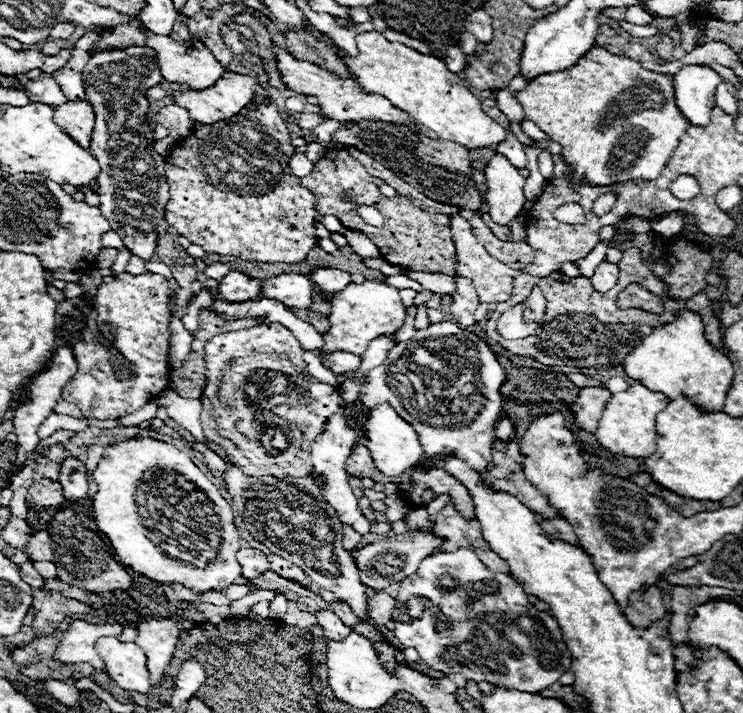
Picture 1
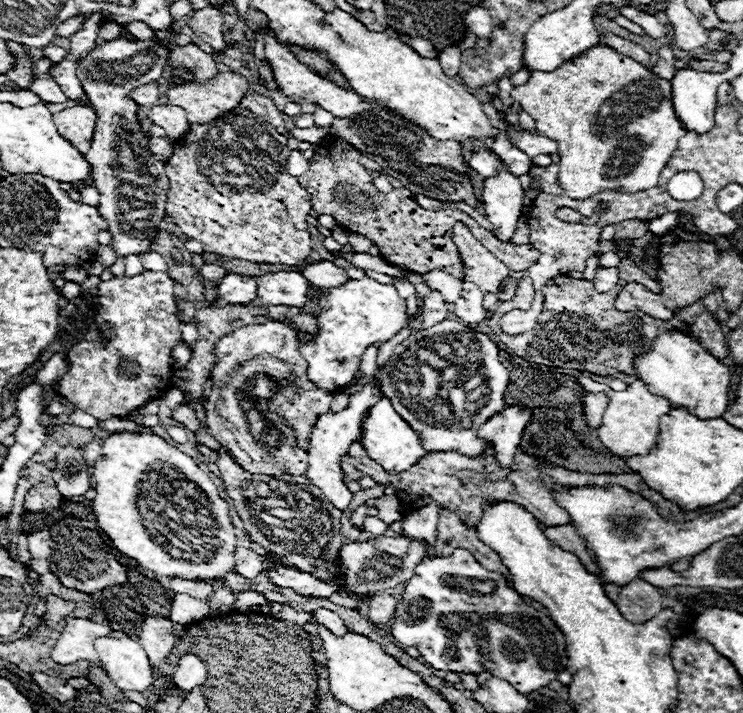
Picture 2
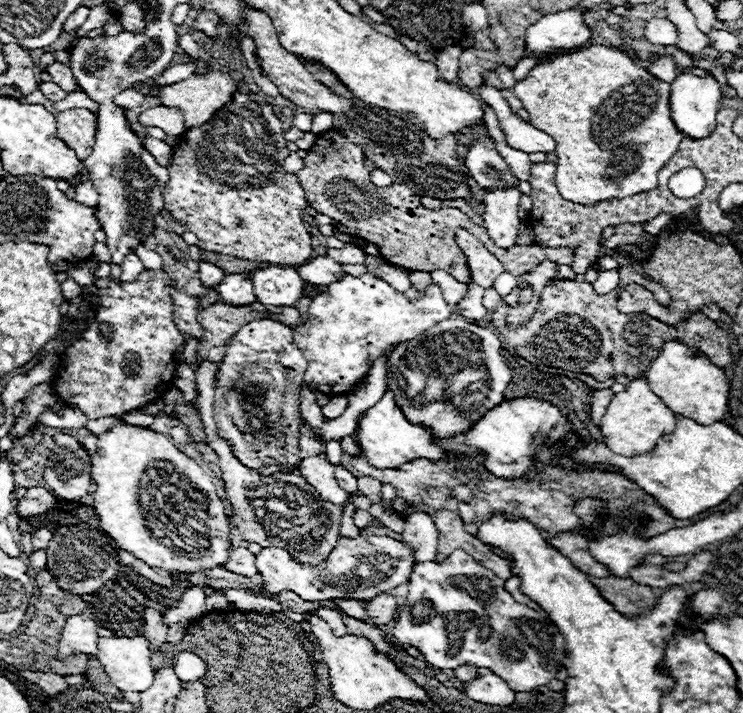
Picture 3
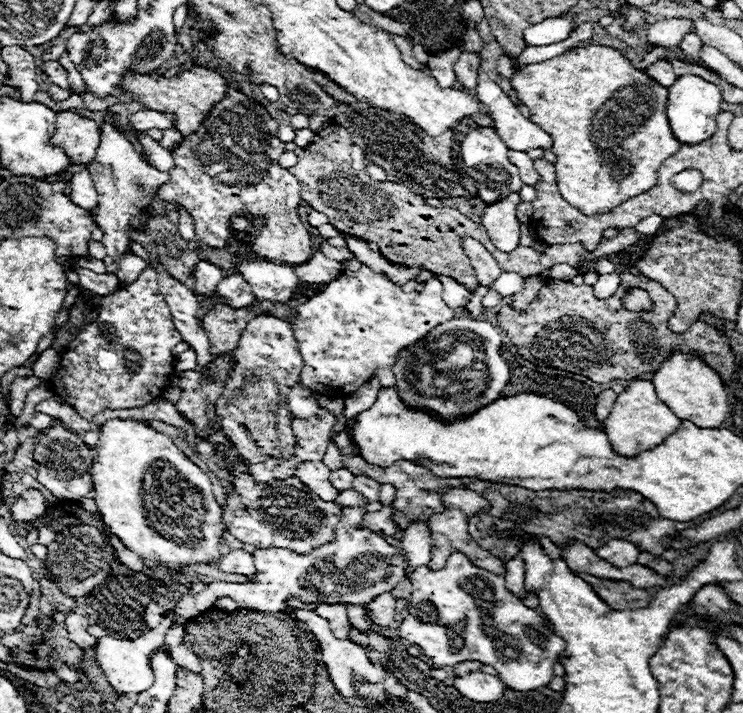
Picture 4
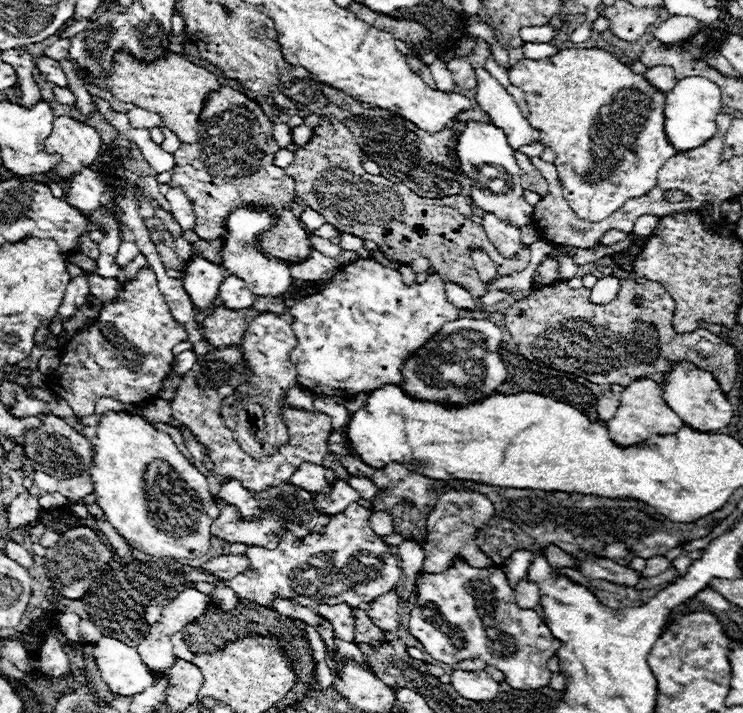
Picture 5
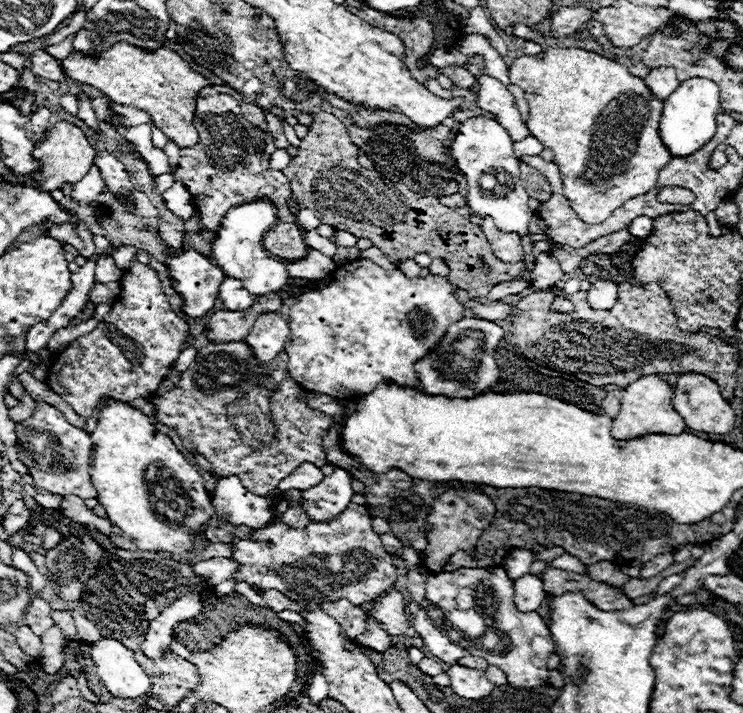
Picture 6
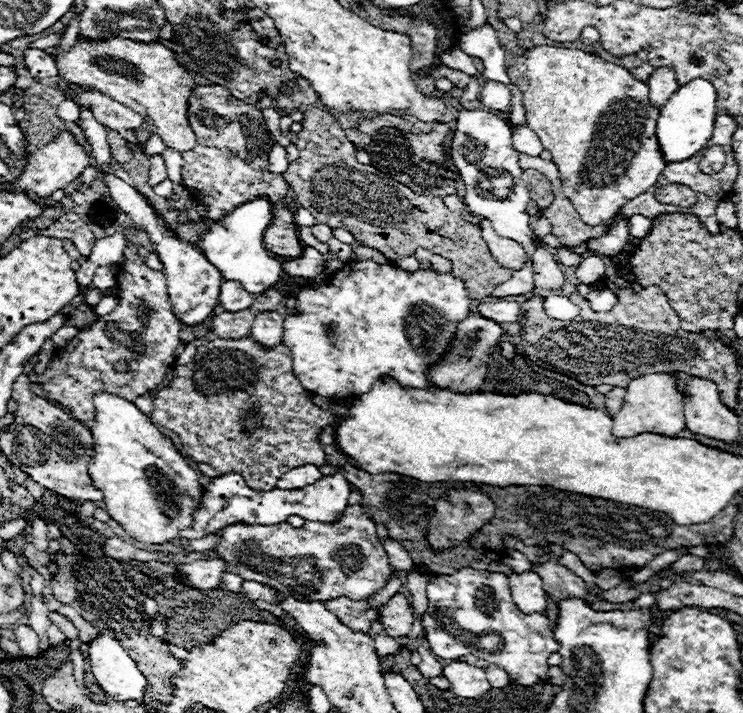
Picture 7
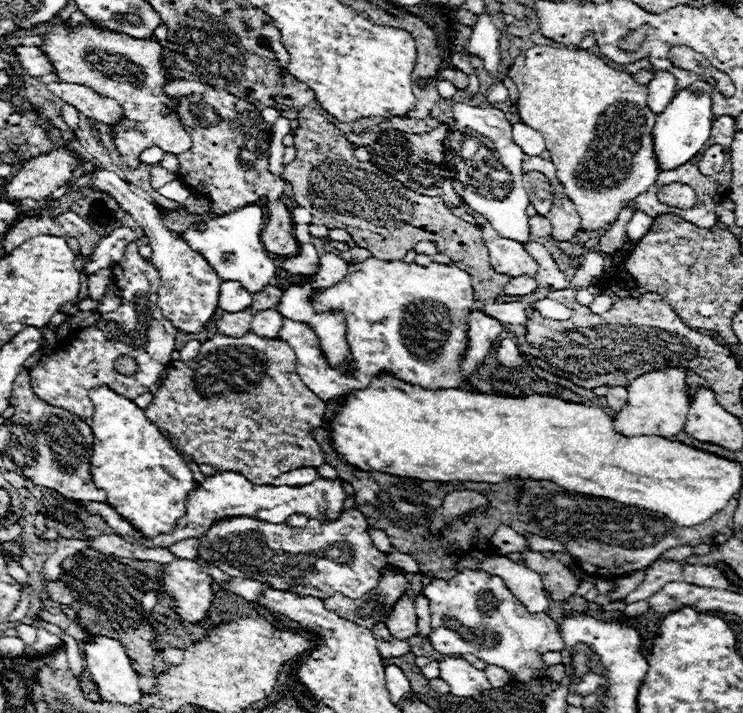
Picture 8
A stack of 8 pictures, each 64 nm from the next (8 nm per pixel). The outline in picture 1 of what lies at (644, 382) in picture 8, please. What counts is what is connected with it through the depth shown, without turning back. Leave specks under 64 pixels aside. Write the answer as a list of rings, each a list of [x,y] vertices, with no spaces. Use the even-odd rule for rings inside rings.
[[[571,372],[571,373],[567,373],[566,375],[579,388],[605,386],[604,383],[600,383],[600,382],[598,382],[596,380],[593,380],[592,378],[588,378],[585,375],[581,374],[581,373],[572,373]],[[636,382],[624,392],[612,394],[610,402],[604,408],[600,418],[596,440],[610,452],[630,456],[630,458],[644,458],[656,452],[656,416],[668,406],[668,398],[664,394],[648,390],[644,384]]]

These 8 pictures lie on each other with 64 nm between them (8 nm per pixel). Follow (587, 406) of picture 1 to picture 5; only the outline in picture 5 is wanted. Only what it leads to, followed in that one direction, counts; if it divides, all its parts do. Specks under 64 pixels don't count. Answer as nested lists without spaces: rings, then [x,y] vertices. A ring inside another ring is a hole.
[[[606,392],[600,400],[598,400],[598,418],[600,420],[608,420],[608,418],[612,418],[614,414],[616,414],[616,410],[618,410],[618,406],[620,406],[620,394],[616,394],[616,392]]]

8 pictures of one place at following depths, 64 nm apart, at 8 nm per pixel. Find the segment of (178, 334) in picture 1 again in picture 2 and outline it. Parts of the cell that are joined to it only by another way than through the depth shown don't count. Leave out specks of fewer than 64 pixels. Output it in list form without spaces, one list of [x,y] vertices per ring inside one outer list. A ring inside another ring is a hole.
[[[182,342],[180,346],[176,346],[176,350],[172,350],[172,366],[174,368],[184,368],[190,360],[190,348],[186,342]]]

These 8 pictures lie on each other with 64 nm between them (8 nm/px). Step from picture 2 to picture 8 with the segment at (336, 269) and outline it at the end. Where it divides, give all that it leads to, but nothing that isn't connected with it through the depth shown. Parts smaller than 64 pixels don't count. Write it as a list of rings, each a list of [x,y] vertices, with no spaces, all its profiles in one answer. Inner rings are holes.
[[[300,244],[298,254],[286,258],[282,268],[290,274],[314,274],[318,268],[318,250],[312,244]]]

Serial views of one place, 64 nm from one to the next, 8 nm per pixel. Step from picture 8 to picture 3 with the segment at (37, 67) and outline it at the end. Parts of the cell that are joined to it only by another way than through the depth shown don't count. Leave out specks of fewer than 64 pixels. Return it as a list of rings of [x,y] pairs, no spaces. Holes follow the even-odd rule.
[[[54,62],[54,64],[50,64],[48,68],[46,68],[46,72],[52,76],[52,82],[54,84],[58,84],[64,92],[74,92],[74,90],[78,90],[76,88],[76,84],[74,84],[74,76],[72,76],[72,70],[68,68],[68,66],[64,66],[64,64],[60,64],[60,62]]]

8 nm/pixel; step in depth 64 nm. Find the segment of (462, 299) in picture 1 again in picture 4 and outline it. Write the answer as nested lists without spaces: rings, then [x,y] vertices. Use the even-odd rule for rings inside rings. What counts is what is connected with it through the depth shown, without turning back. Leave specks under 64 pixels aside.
[[[480,286],[480,288],[476,290],[476,294],[472,294],[472,300],[470,300],[468,306],[466,306],[466,310],[468,310],[470,314],[474,314],[476,318],[484,312],[484,308],[482,308],[482,298],[484,298],[484,294],[486,294],[486,288]]]

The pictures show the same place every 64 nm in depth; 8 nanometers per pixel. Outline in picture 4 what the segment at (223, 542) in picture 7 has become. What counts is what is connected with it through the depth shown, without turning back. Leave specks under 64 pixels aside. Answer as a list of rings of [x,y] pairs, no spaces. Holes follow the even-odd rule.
[[[350,506],[342,510],[340,522],[336,524],[336,532],[332,542],[310,550],[308,554],[296,554],[288,548],[258,548],[252,552],[256,564],[256,576],[250,582],[230,584],[214,582],[209,584],[202,594],[192,594],[190,590],[176,602],[176,608],[170,610],[174,614],[174,624],[188,624],[188,620],[196,618],[204,610],[212,606],[216,598],[230,596],[238,608],[250,610],[266,610],[280,612],[288,596],[300,598],[304,604],[358,604],[364,606],[372,602],[382,592],[390,592],[404,578],[406,558],[396,552],[386,538],[374,534],[372,530],[362,526],[366,510]]]

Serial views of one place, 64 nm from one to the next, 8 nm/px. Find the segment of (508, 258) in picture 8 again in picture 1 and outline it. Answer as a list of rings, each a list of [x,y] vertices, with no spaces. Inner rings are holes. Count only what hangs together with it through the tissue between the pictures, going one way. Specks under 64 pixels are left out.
[[[496,154],[488,162],[488,168],[486,168],[486,186],[488,186],[488,192],[484,194],[484,202],[488,204],[488,214],[492,216],[492,220],[496,224],[508,226],[522,212],[522,206],[526,202],[524,192],[522,192],[524,178],[518,174],[518,170],[502,154]]]

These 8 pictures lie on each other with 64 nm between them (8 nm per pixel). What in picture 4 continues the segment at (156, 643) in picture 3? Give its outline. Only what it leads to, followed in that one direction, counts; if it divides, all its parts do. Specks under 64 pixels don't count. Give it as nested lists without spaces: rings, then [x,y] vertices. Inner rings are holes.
[[[151,602],[146,606],[144,610],[144,621],[148,624],[148,628],[156,628],[164,618],[164,608],[156,604],[156,602]]]

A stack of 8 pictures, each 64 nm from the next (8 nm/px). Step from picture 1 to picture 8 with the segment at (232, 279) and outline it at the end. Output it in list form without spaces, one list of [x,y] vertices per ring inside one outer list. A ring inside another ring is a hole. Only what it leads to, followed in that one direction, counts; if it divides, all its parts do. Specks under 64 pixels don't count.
[[[222,282],[218,306],[226,312],[240,312],[252,304],[252,294],[240,286],[240,282]]]

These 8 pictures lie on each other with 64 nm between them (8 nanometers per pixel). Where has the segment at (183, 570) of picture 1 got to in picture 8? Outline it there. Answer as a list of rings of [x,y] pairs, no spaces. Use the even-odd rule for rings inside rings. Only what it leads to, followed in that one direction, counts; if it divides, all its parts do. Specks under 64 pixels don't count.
[[[98,386],[90,390],[90,400],[94,404],[94,414],[88,420],[94,432],[94,454],[92,454],[92,480],[108,494],[108,504],[128,518],[144,536],[156,538],[156,534],[172,532],[176,528],[176,518],[186,510],[186,498],[196,488],[190,468],[182,456],[172,448],[172,444],[162,436],[158,426],[144,416],[144,410],[138,408],[132,400],[114,392],[108,386]]]

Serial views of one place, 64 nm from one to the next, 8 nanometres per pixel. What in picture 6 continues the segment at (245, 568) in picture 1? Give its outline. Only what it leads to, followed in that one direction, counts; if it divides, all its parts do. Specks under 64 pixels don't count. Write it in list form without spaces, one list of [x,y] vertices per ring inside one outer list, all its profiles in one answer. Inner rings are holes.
[[[212,558],[212,560],[202,560],[192,564],[192,570],[196,576],[204,578],[204,584],[216,586],[224,580],[230,580],[232,574],[238,570],[238,566],[230,558]]]

